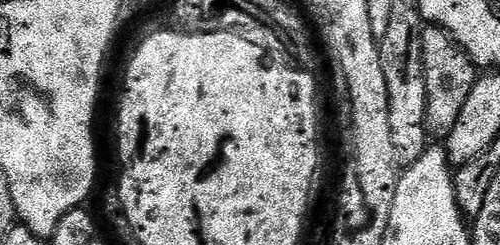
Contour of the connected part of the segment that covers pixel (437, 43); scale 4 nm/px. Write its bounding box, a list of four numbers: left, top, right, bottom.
[421,25,479,137]

